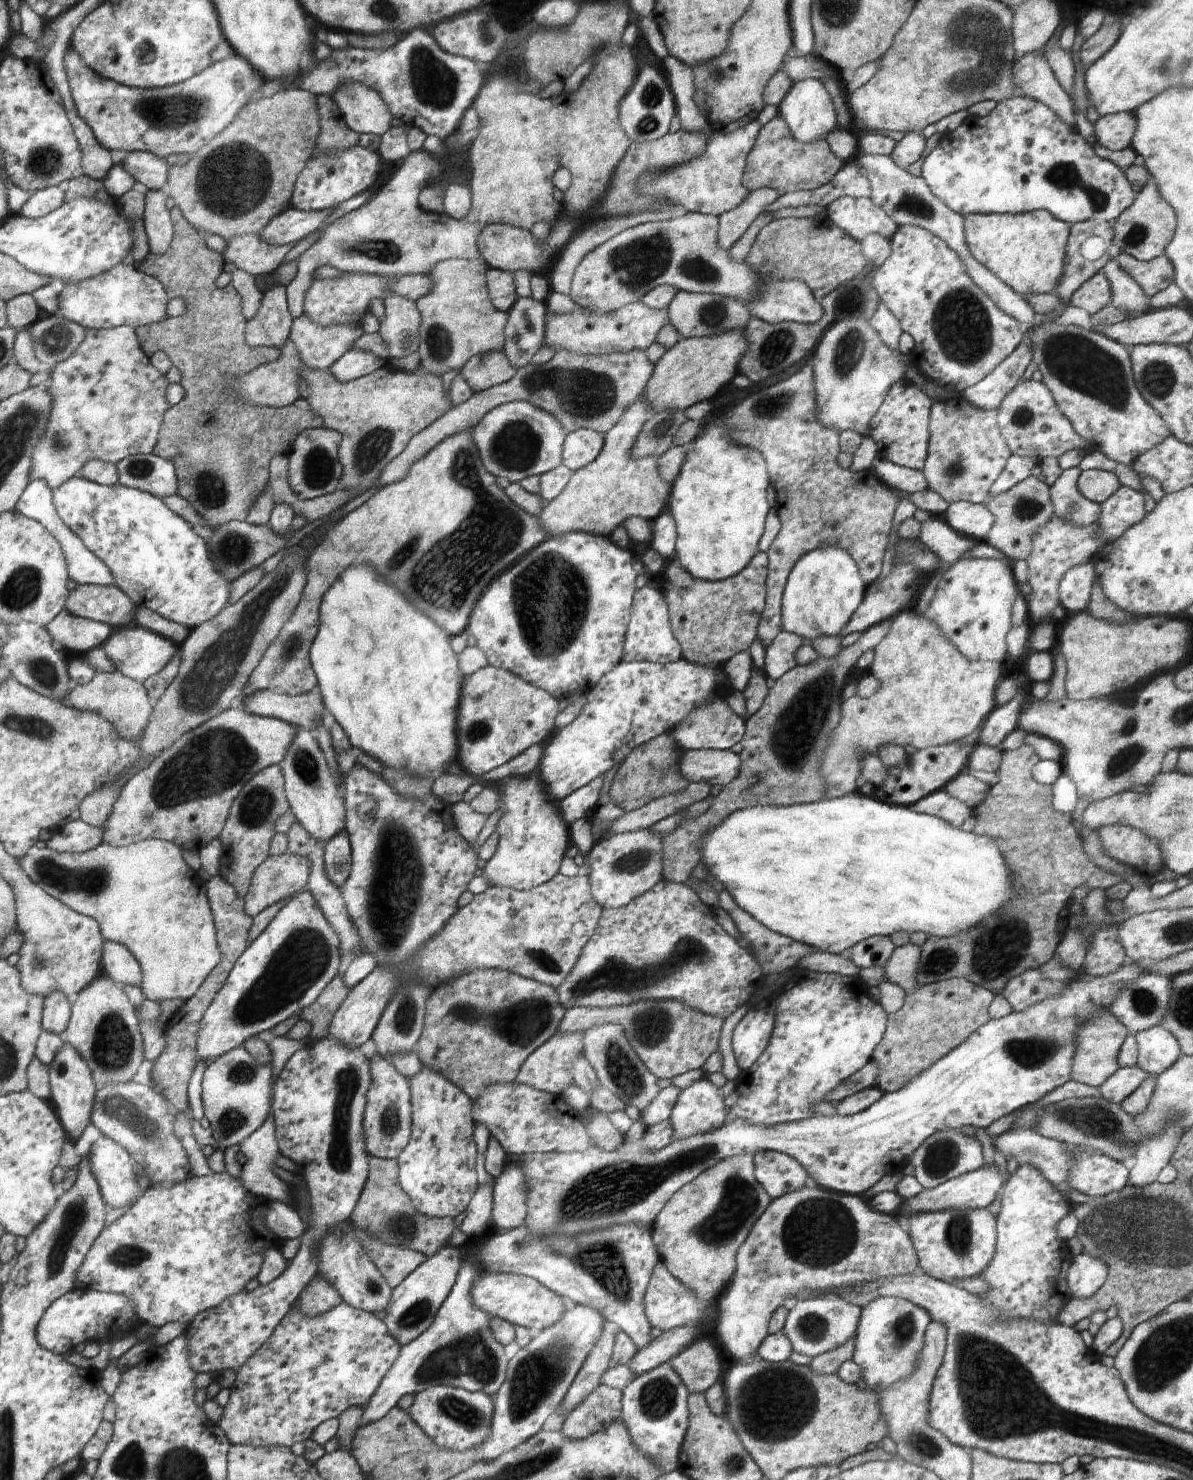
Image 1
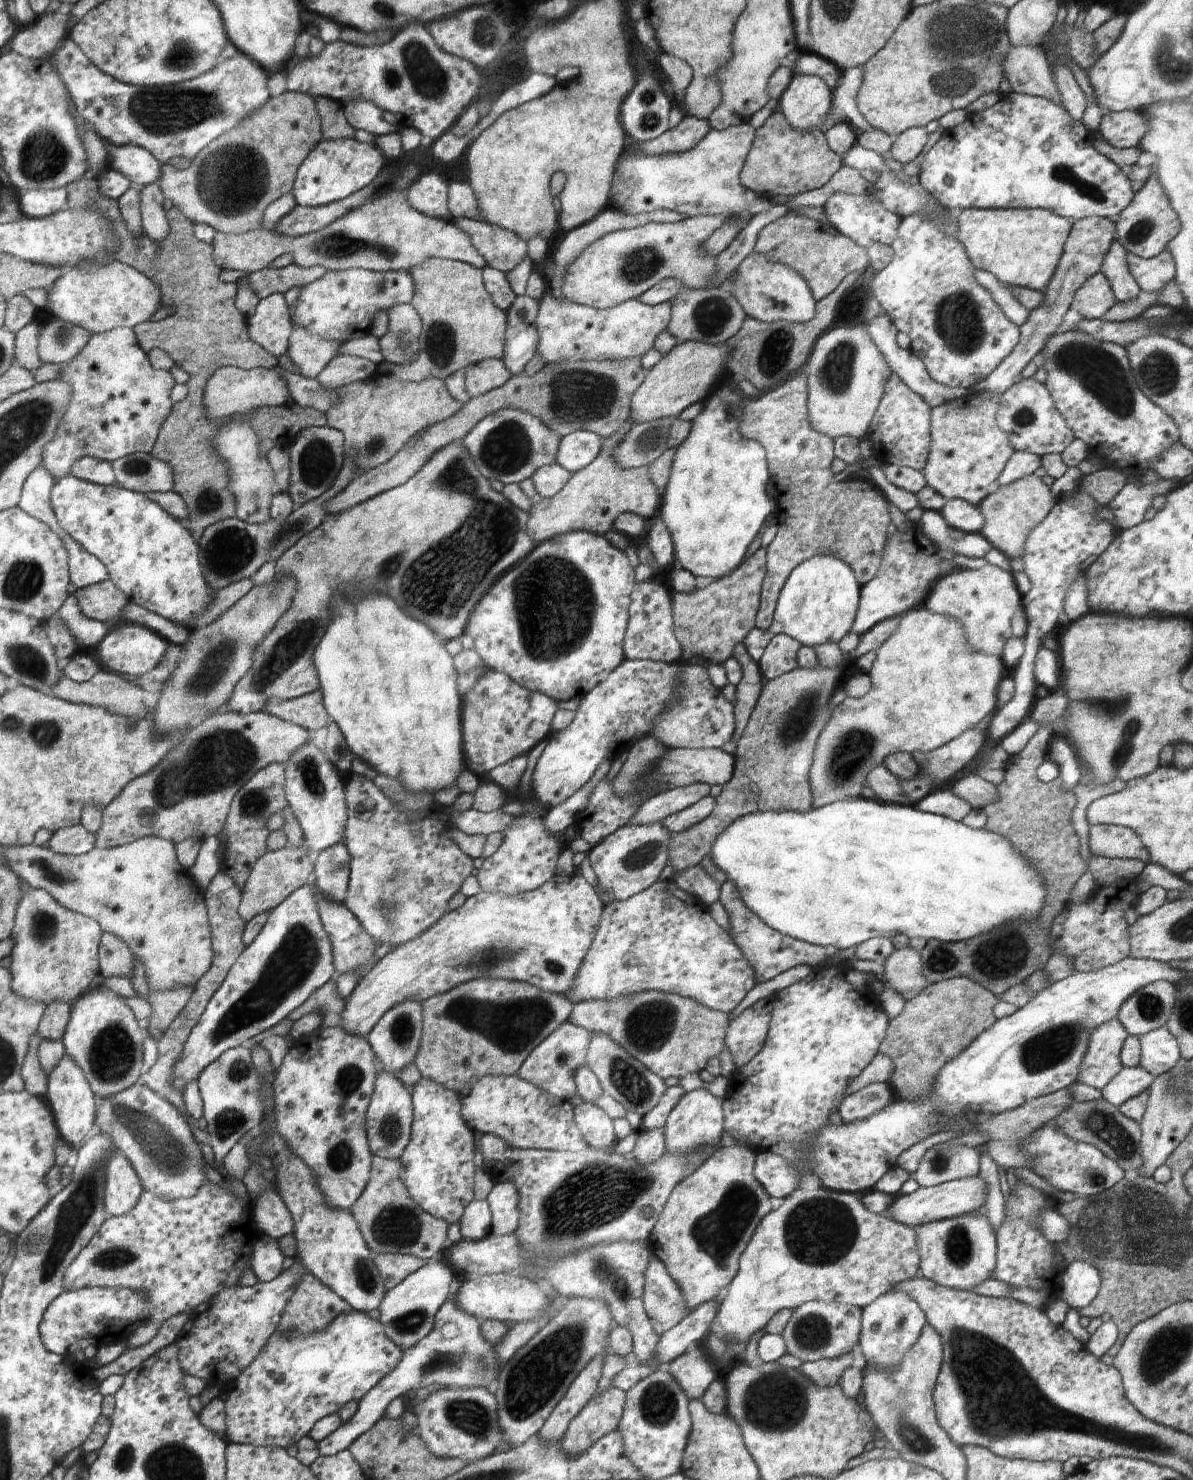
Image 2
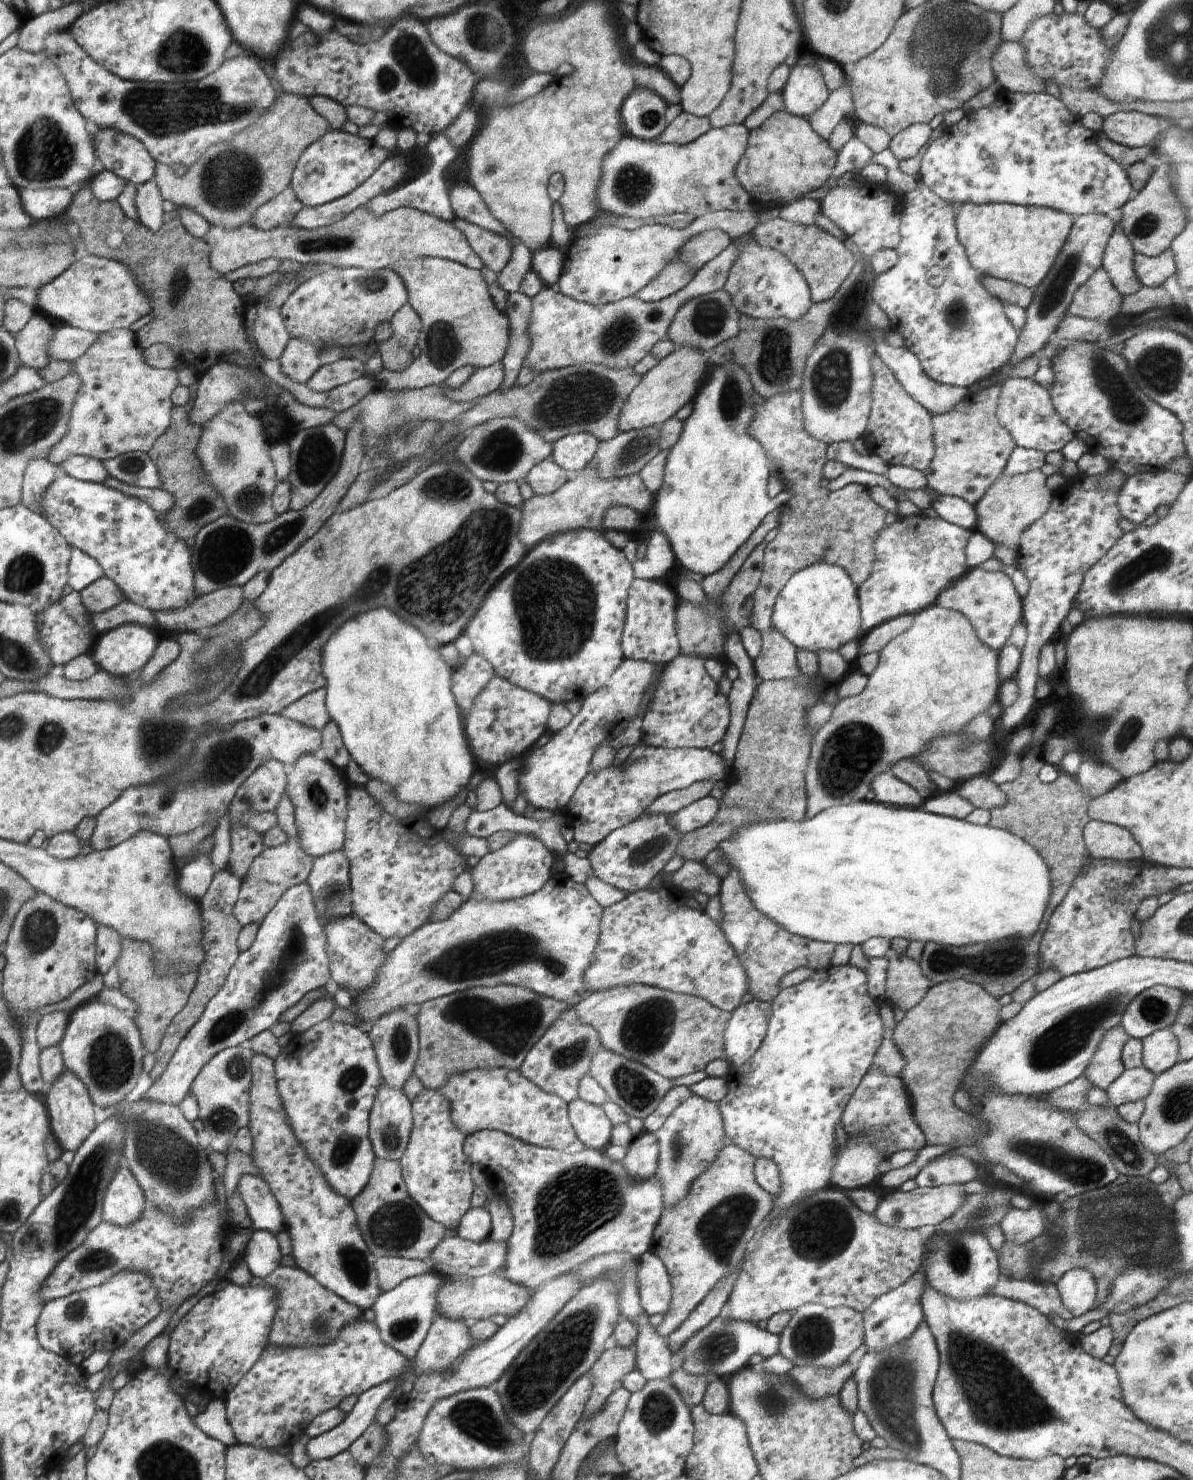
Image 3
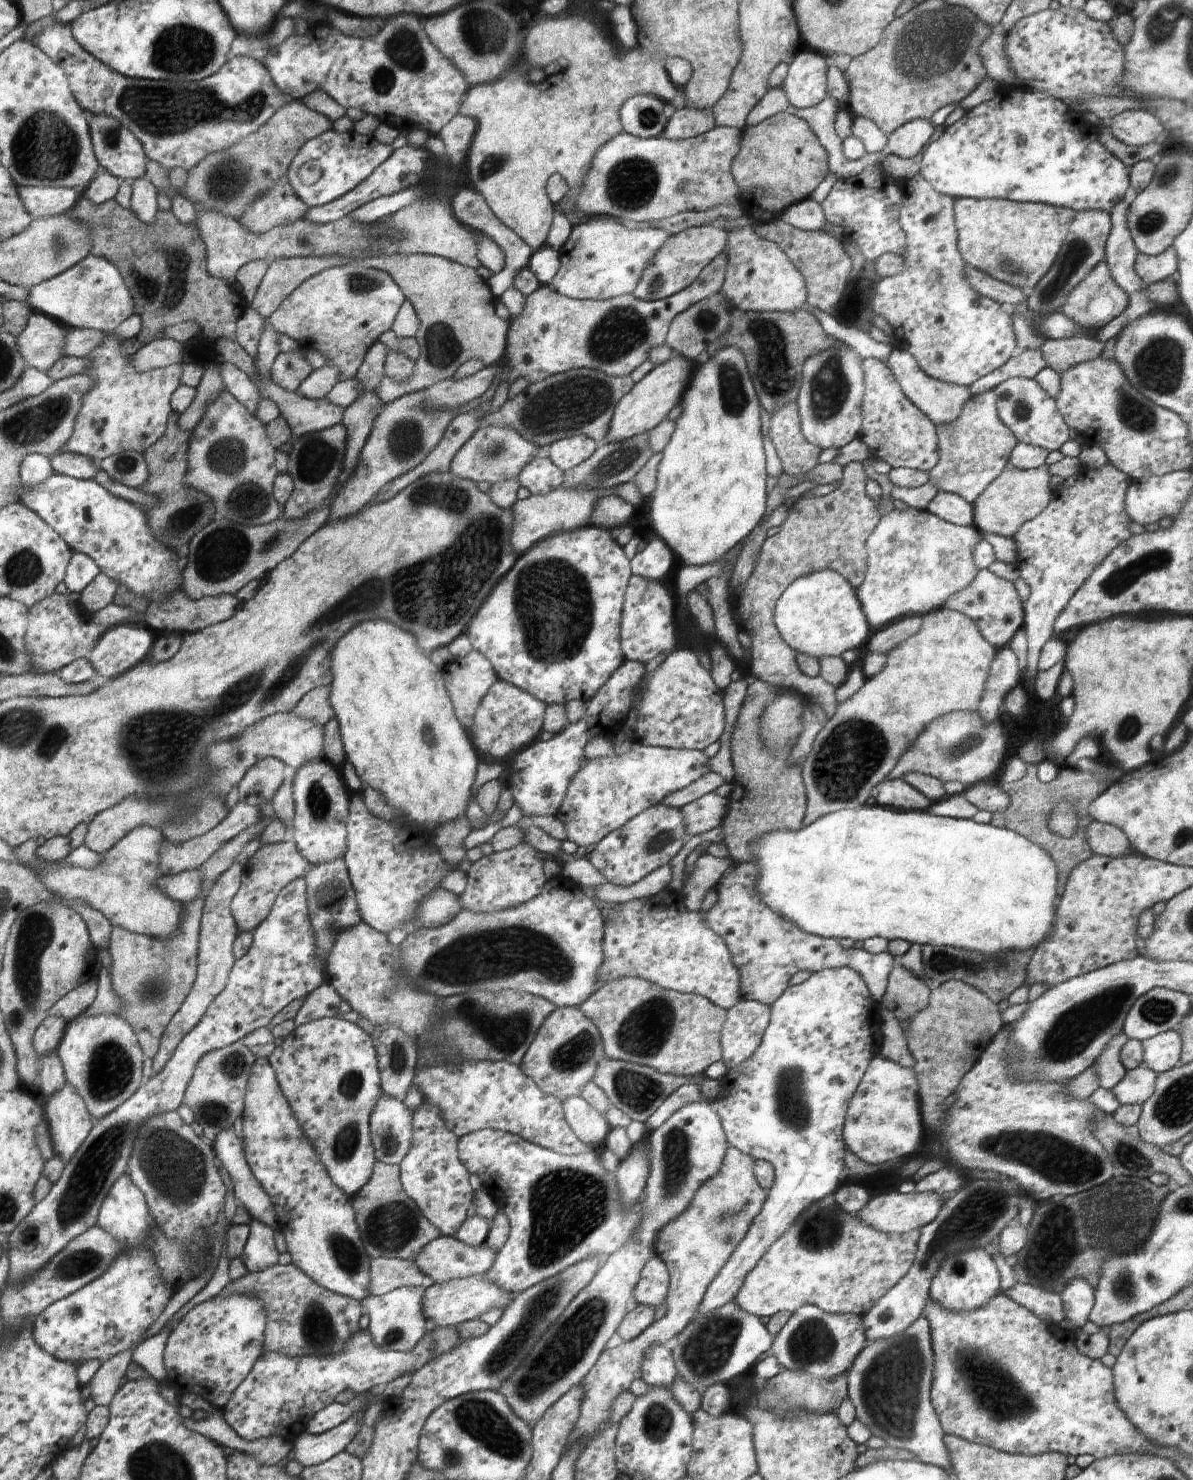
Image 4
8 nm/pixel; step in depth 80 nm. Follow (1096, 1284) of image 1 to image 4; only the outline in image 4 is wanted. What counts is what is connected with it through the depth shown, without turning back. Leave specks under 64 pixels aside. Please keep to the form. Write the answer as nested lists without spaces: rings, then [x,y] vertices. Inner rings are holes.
[[[1076,1279],[1070,1281],[1065,1286],[1062,1293],[1059,1294],[1065,1310],[1066,1320],[1076,1329],[1075,1332],[1089,1321],[1089,1314],[1093,1310],[1095,1304],[1096,1292],[1090,1283],[1085,1279]]]

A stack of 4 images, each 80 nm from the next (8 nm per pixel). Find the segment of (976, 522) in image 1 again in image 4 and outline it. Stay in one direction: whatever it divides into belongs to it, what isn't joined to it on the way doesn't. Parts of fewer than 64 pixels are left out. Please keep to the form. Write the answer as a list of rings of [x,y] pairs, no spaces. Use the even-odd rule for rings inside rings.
[[[948,491],[936,493],[936,496],[926,507],[926,510],[937,515],[938,518],[962,526],[972,525],[976,521],[973,509],[974,506],[966,502],[966,499],[961,495]]]

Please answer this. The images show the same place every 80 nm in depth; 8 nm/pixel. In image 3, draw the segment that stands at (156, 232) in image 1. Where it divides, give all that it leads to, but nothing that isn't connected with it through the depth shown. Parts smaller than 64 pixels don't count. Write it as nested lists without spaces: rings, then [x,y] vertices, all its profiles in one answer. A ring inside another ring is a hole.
[[[152,178],[145,185],[140,185],[138,193],[138,210],[140,210],[141,221],[154,232],[162,230],[164,226],[164,196],[158,180]]]

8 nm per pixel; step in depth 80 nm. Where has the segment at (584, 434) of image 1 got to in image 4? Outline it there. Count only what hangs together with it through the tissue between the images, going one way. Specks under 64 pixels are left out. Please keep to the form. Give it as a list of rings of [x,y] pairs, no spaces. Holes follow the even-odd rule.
[[[576,435],[554,441],[545,448],[550,460],[561,470],[576,468],[581,462],[588,460],[597,450],[597,443],[584,435]]]

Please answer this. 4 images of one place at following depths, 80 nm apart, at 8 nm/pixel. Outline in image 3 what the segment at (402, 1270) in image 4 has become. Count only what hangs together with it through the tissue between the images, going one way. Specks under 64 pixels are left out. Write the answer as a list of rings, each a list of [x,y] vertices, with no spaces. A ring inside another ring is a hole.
[[[378,1257],[375,1265],[382,1293],[397,1288],[403,1281],[406,1281],[406,1278],[424,1276],[426,1272],[430,1271],[428,1262],[405,1257]]]

